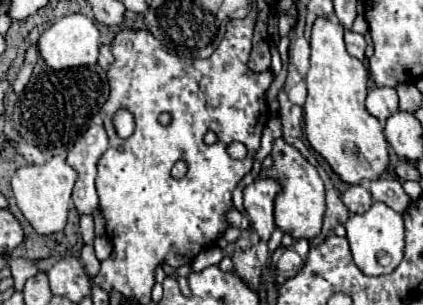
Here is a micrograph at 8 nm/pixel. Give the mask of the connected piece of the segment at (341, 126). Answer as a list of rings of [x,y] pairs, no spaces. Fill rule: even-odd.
[[[317,18],[311,34],[311,68],[305,76],[307,102],[303,106],[305,136],[315,152],[319,152],[331,170],[349,186],[379,180],[389,168],[389,144],[383,134],[383,124],[365,108],[369,72],[357,58],[349,56],[343,44],[343,28],[333,18]]]

